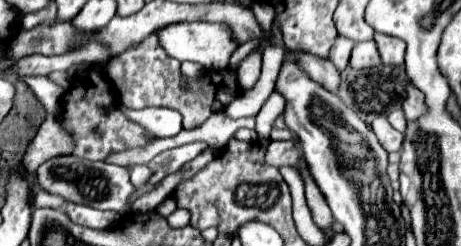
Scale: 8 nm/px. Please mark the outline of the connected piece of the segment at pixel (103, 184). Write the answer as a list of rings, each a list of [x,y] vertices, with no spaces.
[[[58,156],[48,162],[44,162],[38,168],[38,184],[52,194],[64,196],[68,202],[78,202],[86,206],[94,206],[98,210],[112,210],[120,212],[120,216],[130,212],[130,196],[136,192],[136,188],[130,182],[128,168],[112,166],[104,162],[90,162],[80,160],[78,156]]]

